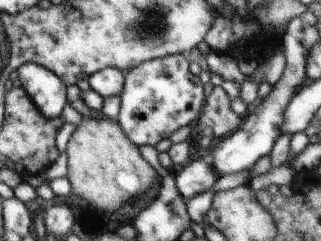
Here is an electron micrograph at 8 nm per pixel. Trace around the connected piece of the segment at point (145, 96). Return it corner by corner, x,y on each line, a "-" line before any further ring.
171,54
164,58
146,60
124,73
124,86
119,95
122,104
116,121
126,138
138,148
148,145
155,147
162,139
170,138
176,130
191,125
199,117
205,103
203,84
198,76
190,73
189,64
182,54

